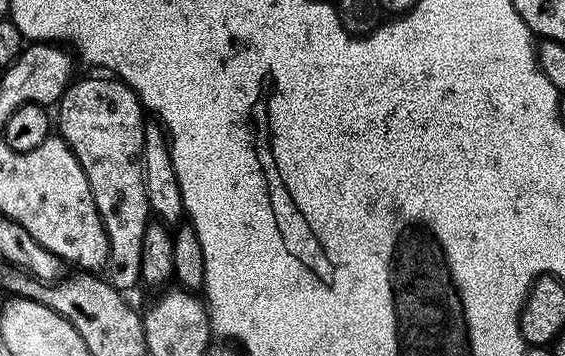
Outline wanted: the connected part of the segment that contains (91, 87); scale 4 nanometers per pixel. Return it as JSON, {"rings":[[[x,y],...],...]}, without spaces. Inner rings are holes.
{"rings":[[[92,76],[89,80],[77,79],[69,84],[68,89],[64,92],[64,97],[59,100],[58,107],[55,109],[57,112],[54,112],[54,124],[60,137],[66,141],[72,153],[78,158],[78,162],[90,182],[90,190],[94,194],[94,202],[98,206],[98,214],[104,223],[104,229],[108,235],[106,279],[118,291],[128,294],[131,293],[132,287],[140,284],[142,234],[146,234],[146,226],[150,223],[146,186],[144,185],[144,159],[142,158],[146,109],[140,99],[136,97],[136,91],[129,84],[125,84],[119,78],[100,76]]]}

